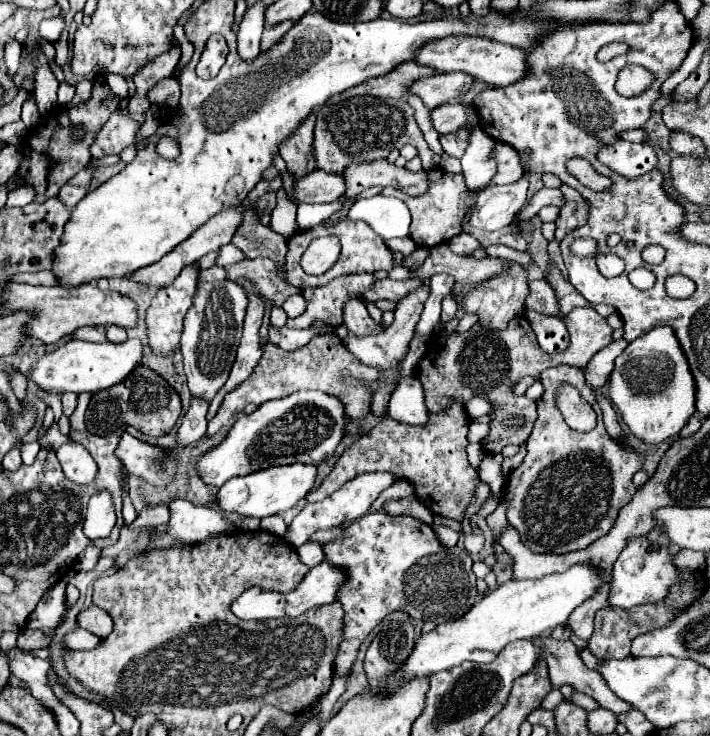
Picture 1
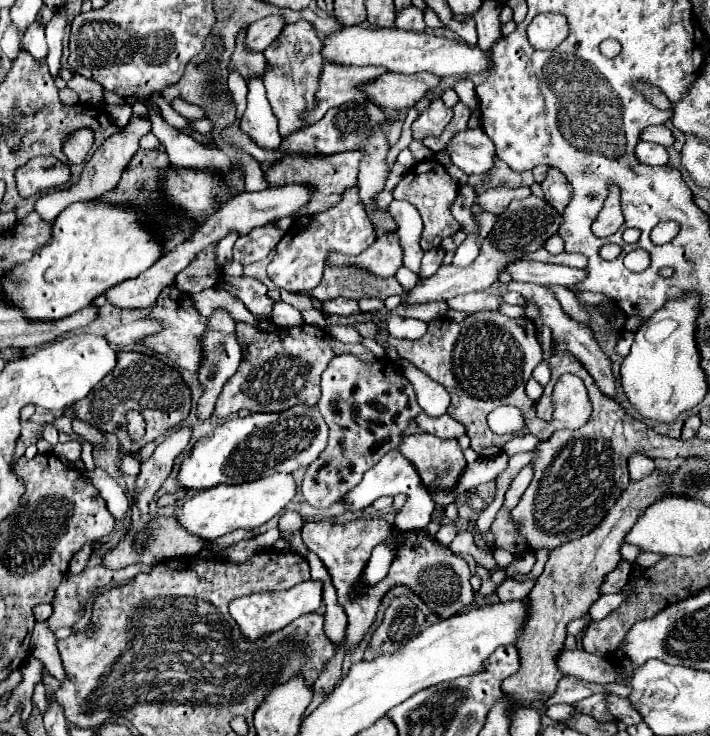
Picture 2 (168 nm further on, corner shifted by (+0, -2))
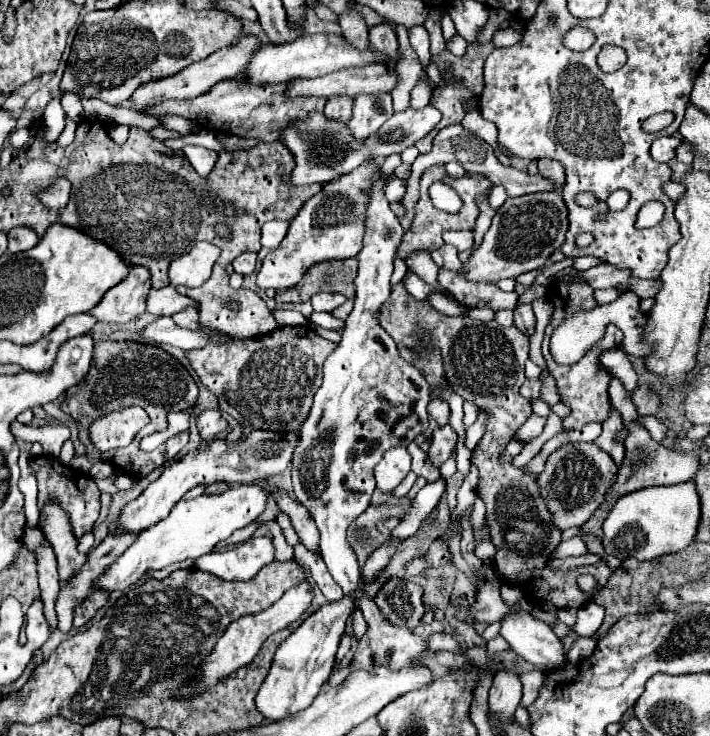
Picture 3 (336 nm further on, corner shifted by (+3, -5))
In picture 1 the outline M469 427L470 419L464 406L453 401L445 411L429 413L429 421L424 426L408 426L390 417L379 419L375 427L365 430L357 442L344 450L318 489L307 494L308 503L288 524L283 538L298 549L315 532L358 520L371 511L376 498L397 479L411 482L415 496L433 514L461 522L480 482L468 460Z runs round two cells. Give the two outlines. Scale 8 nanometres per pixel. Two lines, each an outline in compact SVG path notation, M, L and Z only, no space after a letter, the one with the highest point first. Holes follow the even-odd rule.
M453 401L445 411L429 413L429 421L424 426L408 426L390 417L379 419L375 427L365 430L357 442L344 450L332 472L318 489L307 494L306 499L308 503L320 502L348 480L364 472L390 472L397 479L411 482L415 496L433 514L461 522L476 485L480 482L477 471L468 460L469 427L470 419L464 406Z
M376 471L358 474L355 478L340 486L339 490L335 490L329 497L324 498L324 500L307 503L299 512L300 514L294 517L292 523L288 524L283 538L291 546L298 549L302 544L308 542L311 534L315 534L315 532L343 527L354 522L354 520L358 520L358 518L371 511L372 503L376 498L380 496L383 490L389 489L390 485L395 484L395 482L397 482L397 478L390 472Z

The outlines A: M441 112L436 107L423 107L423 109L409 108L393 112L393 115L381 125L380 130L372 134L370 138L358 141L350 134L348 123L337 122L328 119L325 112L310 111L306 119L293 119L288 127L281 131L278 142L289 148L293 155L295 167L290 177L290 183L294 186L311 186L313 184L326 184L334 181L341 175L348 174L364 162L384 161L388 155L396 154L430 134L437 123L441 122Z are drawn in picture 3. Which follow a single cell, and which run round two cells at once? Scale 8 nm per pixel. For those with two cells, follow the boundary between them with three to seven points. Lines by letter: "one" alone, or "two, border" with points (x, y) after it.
A: one

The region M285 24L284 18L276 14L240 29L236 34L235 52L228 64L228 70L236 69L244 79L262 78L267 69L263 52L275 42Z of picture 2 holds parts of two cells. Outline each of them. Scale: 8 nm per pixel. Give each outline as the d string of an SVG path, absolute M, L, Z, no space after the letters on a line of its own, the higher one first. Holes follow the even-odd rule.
M266 16L252 24L247 24L245 28L245 47L249 51L265 52L268 46L275 42L276 37L287 24L282 16Z
M245 28L240 29L236 34L235 52L228 64L228 70L236 69L244 79L262 78L266 74L267 61L263 53L249 51L245 47Z

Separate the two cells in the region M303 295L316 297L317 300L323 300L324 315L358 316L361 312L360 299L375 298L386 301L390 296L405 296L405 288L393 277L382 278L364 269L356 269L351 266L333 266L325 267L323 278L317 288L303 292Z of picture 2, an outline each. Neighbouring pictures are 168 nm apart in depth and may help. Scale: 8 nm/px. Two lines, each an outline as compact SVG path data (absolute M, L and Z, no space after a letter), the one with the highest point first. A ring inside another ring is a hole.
M333 266L325 267L317 288L303 292L303 295L323 301L336 297L352 300L375 298L386 301L390 296L405 296L405 288L393 277L378 277L364 269L351 266Z
M336 297L332 300L323 301L324 315L338 315L345 316L358 316L361 312L359 300L352 300L350 298Z

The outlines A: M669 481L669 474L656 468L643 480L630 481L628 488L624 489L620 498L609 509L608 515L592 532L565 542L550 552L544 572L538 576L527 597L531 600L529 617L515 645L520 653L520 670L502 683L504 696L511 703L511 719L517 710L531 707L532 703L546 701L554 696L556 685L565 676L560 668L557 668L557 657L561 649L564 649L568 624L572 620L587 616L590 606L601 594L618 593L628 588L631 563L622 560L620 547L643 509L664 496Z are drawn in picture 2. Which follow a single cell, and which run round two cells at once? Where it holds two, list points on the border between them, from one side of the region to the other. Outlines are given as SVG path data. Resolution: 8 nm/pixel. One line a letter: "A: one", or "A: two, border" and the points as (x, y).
A: two, border (622, 560), (603, 578), (598, 591), (600, 595)

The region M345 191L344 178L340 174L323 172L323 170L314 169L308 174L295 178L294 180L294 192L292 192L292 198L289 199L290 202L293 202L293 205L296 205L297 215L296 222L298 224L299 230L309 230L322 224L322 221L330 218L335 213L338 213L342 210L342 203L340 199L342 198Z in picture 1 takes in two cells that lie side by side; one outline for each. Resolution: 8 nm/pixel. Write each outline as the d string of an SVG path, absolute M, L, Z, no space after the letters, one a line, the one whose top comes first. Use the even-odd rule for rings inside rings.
M314 169L308 174L295 178L294 192L289 199L293 205L325 204L340 200L345 191L344 178L340 174Z
M336 200L325 204L299 204L296 210L296 222L299 230L309 230L319 226L322 221L341 211L342 203Z

